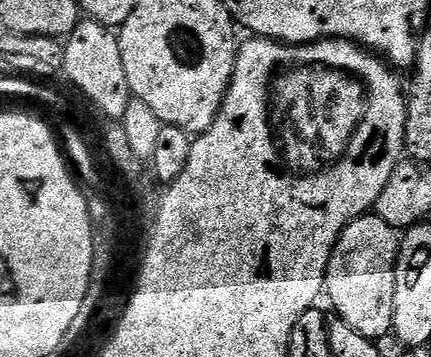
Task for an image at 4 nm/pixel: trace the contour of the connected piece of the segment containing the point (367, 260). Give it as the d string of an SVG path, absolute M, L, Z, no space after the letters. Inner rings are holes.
M354 219L345 225L337 234L328 250L329 262L325 265L325 297L334 309L336 320L342 321L359 335L370 339L376 338L386 328L387 306L385 304L385 290L387 281L381 278L381 265L377 260L381 257L381 245L377 242L377 229L369 219Z

